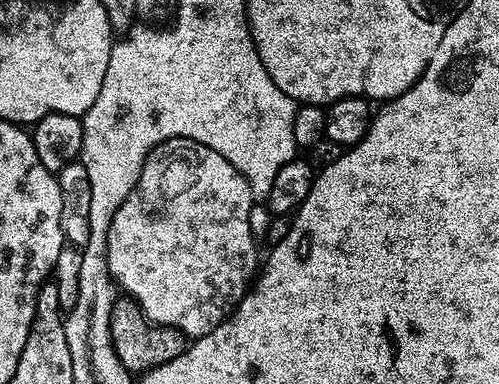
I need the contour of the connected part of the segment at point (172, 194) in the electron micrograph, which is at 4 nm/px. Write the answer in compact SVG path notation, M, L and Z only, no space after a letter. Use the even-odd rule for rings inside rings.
M167 139L164 143L159 143L148 154L140 179L136 182L136 188L132 190L130 197L122 203L118 213L114 213L114 221L108 230L107 274L109 276L112 274L128 290L125 292L139 303L140 308L144 311L145 319L161 327L176 327L188 337L199 337L210 333L223 319L228 318L235 311L240 300L248 294L250 284L257 274L257 236L250 229L250 211L253 206L252 190L246 177L242 177L242 173L238 173L238 169L234 169L234 165L230 165L230 161L226 161L226 157L222 157L222 153L214 153L214 149L210 149L193 139Z

